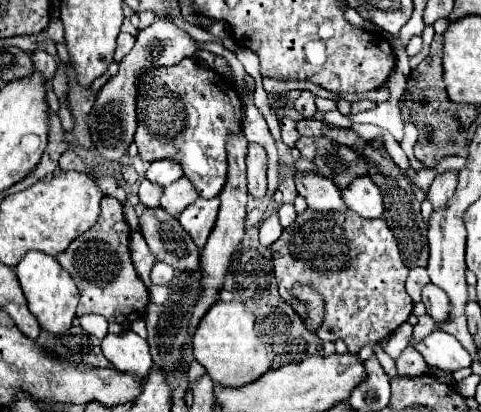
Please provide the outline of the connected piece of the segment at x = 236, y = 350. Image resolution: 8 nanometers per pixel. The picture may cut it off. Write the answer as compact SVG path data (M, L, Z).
M217 301L211 305L209 313L203 315L203 321L199 321L199 329L191 339L191 347L195 359L205 367L213 381L221 385L239 387L255 381L271 369L267 351L255 337L255 315L239 301Z

